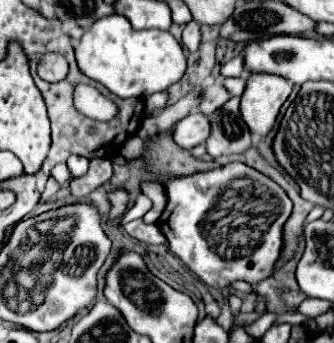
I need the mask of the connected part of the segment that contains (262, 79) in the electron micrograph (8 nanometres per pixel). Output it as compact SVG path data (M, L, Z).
M250 73L240 101L242 119L252 133L266 135L292 91L292 83L272 73Z

